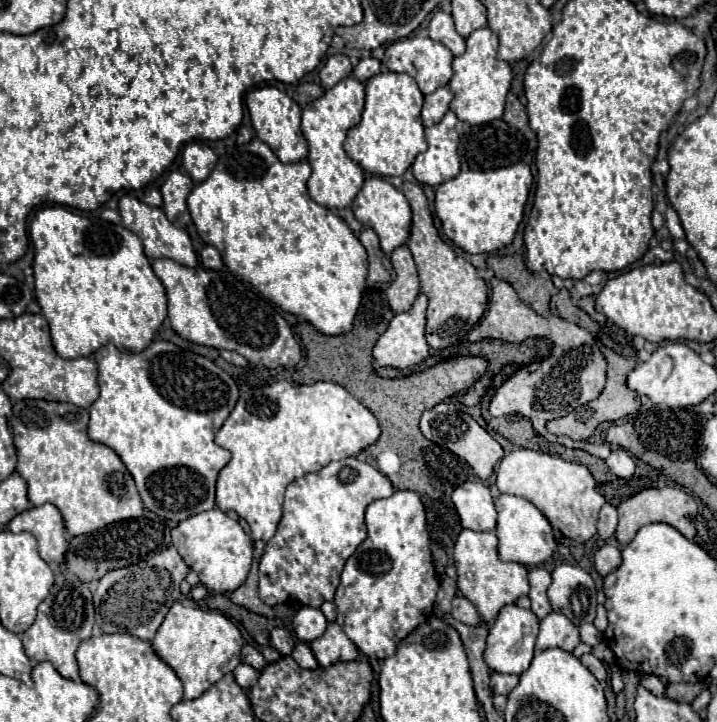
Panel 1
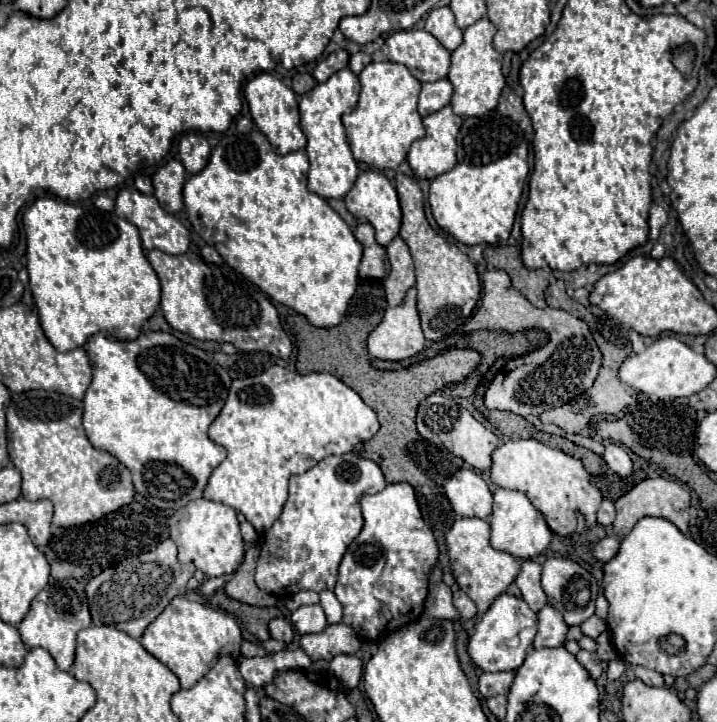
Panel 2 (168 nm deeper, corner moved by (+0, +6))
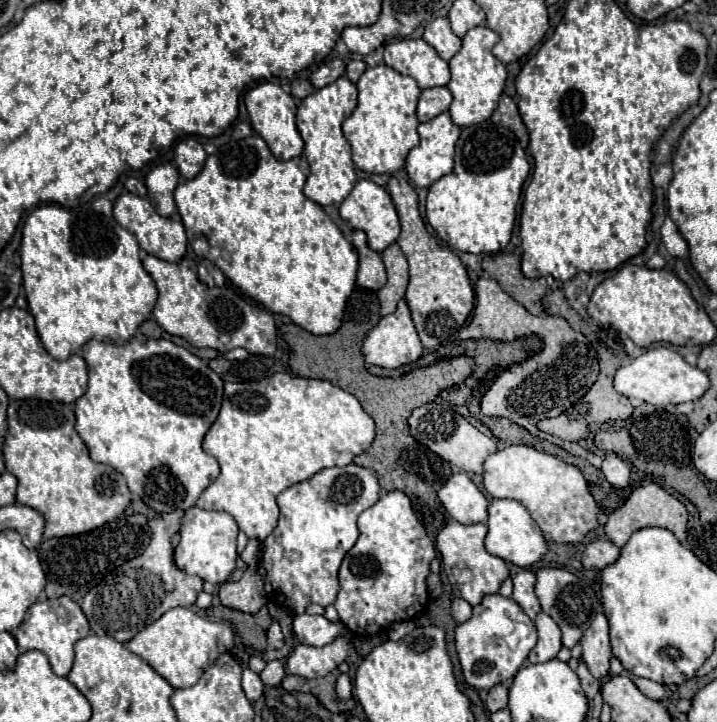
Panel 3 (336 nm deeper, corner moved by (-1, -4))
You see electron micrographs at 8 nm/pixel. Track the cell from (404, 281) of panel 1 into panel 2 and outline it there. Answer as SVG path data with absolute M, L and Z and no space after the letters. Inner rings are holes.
M396 237L386 245L388 261L390 261L390 273L384 279L384 289L386 289L386 301L390 307L396 307L404 301L406 291L416 283L414 277L414 261L408 253L406 243Z

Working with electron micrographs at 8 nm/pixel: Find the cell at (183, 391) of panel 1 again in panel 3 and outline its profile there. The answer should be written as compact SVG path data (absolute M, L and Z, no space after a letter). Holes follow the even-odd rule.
M139 331L125 345L91 339L81 349L81 357L87 363L89 389L75 403L75 429L87 445L91 459L115 467L127 479L129 491L139 495L143 503L157 513L191 509L199 495L219 477L217 459L207 455L201 443L221 409L221 377L185 347L179 347L167 339L145 337Z

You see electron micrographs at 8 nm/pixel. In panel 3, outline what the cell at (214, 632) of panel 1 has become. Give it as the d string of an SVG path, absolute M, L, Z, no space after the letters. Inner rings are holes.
M175 607L139 631L129 643L125 643L125 647L147 661L175 689L185 689L195 685L221 653L233 649L233 629L227 623L211 623L191 609Z

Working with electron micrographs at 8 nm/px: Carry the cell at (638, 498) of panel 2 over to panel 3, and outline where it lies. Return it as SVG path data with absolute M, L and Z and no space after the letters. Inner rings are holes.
M649 483L649 485L641 485L637 487L631 497L625 501L623 507L615 509L611 515L609 515L609 521L605 525L605 535L617 545L617 547L623 547L629 537L643 529L643 527L665 527L669 529L681 543L685 543L687 539L687 509L685 505L673 497L671 493L667 493L663 487L659 487L657 483Z

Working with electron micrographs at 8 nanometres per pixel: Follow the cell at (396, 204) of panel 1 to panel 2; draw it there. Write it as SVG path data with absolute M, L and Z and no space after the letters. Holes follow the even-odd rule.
M362 171L354 183L354 187L346 193L344 197L346 209L356 217L356 219L364 219L368 221L374 229L376 229L376 241L386 247L400 231L400 223L402 223L402 211L400 211L400 201L398 201L398 193L396 187L382 175L376 171Z

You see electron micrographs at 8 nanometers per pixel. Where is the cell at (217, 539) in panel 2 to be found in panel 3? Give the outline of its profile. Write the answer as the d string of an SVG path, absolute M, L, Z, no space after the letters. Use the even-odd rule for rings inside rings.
M191 507L179 523L179 545L175 547L177 567L189 575L201 577L203 581L215 585L225 583L237 567L237 531L237 523L229 513Z

